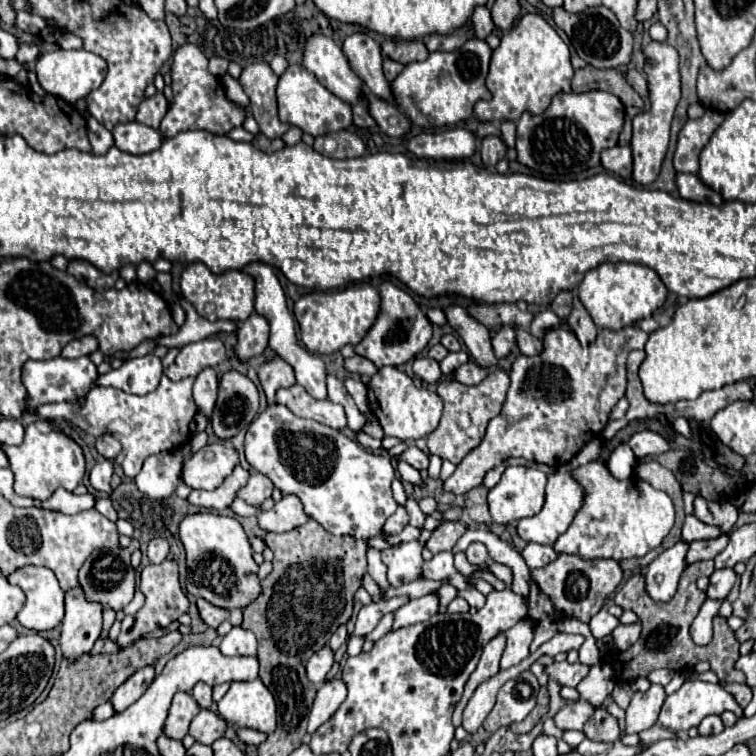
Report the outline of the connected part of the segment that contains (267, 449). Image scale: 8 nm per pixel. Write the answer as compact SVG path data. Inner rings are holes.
M275 403L275 405L267 407L261 415L257 415L257 417L253 419L253 423L249 425L249 431L247 431L247 435L245 435L245 457L247 457L249 465L251 465L257 473L263 473L263 475L267 475L267 477L273 481L275 489L279 489L281 495L297 495L297 497L301 499L301 503L303 503L305 513L307 513L311 519L315 519L317 523L321 523L321 525L323 525L329 533L333 533L333 535L351 535L351 537L357 537L357 539L371 539L371 537L375 537L375 535L379 535L379 533L383 531L385 519L397 509L397 501L395 501L393 495L391 495L391 481L393 481L393 477L395 477L395 469L393 469L393 465L391 465L389 453L379 455L379 453L365 451L355 439L349 439L345 433L341 433L341 431L337 431L337 429L331 429L331 427L327 427L327 425L323 425L323 423L317 423L317 421L313 421L313 419L301 419L301 417L293 415L285 405L277 405L277 403Z

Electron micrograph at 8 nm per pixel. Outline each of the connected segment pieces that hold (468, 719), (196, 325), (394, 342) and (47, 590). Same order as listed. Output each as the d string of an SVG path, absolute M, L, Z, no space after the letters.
M535 653L529 655L529 659L521 661L519 665L507 669L507 671L501 671L499 675L491 677L489 681L483 681L477 691L473 693L473 697L469 699L465 711L463 711L463 729L473 735L477 733L477 729L481 727L483 719L489 715L489 711L493 709L493 703L495 703L495 697L497 697L497 691L501 689L501 685L507 681L507 679L515 679L521 671L529 669L531 663L535 663Z
M179 299L181 307L185 309L185 315L187 315L187 321L179 327L177 335L171 335L167 339L157 339L157 345L165 345L165 347L183 347L187 343L193 343L193 341L201 341L209 335L215 335L219 331L237 331L237 323L235 321L215 321L215 323L209 323L207 319L203 319L201 315L197 315L195 307L189 305L185 299Z
M391 281L381 283L379 295L381 295L379 315L373 327L367 331L367 335L355 345L355 353L367 357L377 367L385 367L385 365L397 367L397 365L411 361L429 343L433 335L433 325L425 317L425 313L419 309L415 299L409 293L405 293L403 289L399 289L397 285L393 285Z
M19 567L7 575L11 585L19 585L27 595L23 609L17 619L23 627L45 631L53 629L63 619L63 589L57 583L57 577L47 567Z

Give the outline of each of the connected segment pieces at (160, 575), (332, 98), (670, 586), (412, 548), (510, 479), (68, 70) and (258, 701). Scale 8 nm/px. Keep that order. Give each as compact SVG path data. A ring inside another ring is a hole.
M165 559L165 563L159 565L147 565L141 571L141 583L139 583L141 593L145 595L145 605L135 613L135 615L127 615L123 619L121 625L121 635L117 637L117 645L121 649L131 647L139 637L155 631L155 629L165 629L169 627L173 621L177 621L183 613L187 613L189 609L189 599L185 597L185 593L181 591L179 585L179 573L177 573L177 563L173 559Z
M289 65L285 73L279 77L277 83L277 105L279 105L279 119L289 125L297 125L303 129L303 133L309 133L313 137L335 133L341 129L353 127L351 119L351 105L337 95L333 95L329 89L325 89L313 73L309 73L303 65Z
M679 541L675 547L663 551L653 563L647 565L645 577L645 591L655 601L669 601L675 591L679 577L685 569L685 553L687 543Z
M409 541L381 551L381 561L389 569L387 575L393 587L421 577L421 565L423 565L421 549L423 545L419 541Z
M507 467L501 475L501 481L489 491L489 511L491 519L495 525L507 525L511 521L519 521L523 517L533 517L541 511L545 503L545 485L547 485L547 475L529 469L529 467Z
M55 49L55 51L43 53L37 59L37 65L35 65L35 75L37 75L39 85L47 93L51 93L55 97L61 97L61 99L65 99L69 103L75 103L77 99L83 99L91 91L95 91L103 83L105 73L107 73L105 59L101 59L99 55L95 55L91 51L85 51L85 49L77 49L77 51Z
M261 679L249 683L231 683L225 697L217 703L219 715L237 727L273 733L277 723L277 705Z

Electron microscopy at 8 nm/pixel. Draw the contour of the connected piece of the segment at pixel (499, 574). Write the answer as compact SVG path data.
M491 563L491 573L497 577L497 579L501 579L505 585L511 585L511 569L509 567L505 567L505 565L501 565L501 563Z

